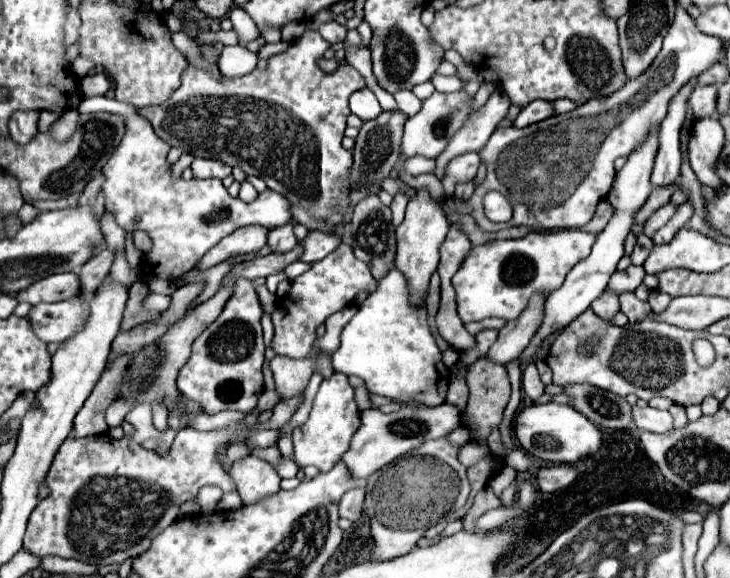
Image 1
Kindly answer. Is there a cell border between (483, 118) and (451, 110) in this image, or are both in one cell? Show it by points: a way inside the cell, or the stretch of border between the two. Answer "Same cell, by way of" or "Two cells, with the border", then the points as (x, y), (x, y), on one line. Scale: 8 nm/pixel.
Two cells, with the border (436, 159), (445, 150), (455, 132), (459, 131), (459, 128), (469, 119), (472, 113)

